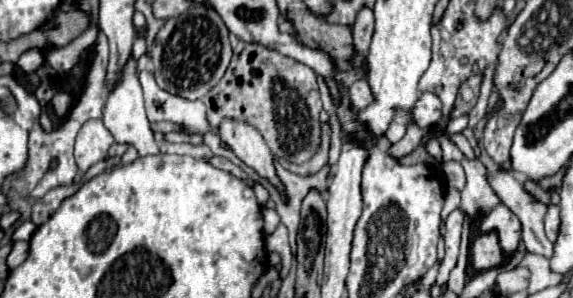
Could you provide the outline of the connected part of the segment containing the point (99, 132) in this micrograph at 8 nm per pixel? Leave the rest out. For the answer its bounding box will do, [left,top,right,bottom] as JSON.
[76,120,114,174]

